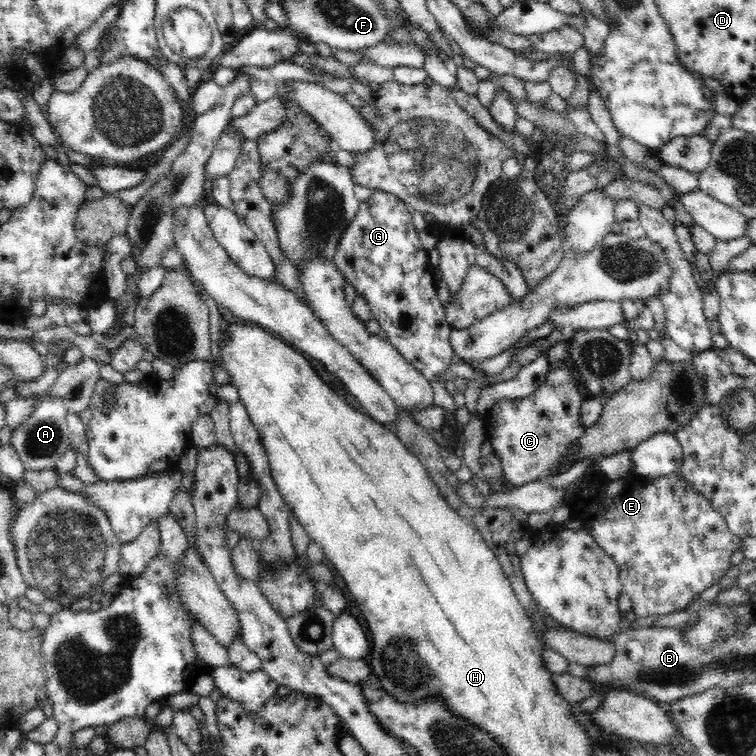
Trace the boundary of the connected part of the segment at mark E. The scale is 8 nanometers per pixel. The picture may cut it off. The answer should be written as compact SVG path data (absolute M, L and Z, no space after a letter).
M602 471L596 472L589 477L580 477L577 480L577 483L571 483L567 488L575 488L569 492L567 499L564 499L562 506L567 506L571 510L571 516L574 516L574 519L581 520L583 528L585 528L596 540L596 543L608 556L614 559L614 562L619 568L619 579L623 584L623 592L628 594L631 598L632 609L637 614L638 617L642 616L659 616L660 614L670 614L672 612L685 610L687 604L690 602L692 597L700 595L704 590L708 590L712 584L716 584L722 580L726 572L732 567L730 563L730 557L732 554L742 546L741 538L733 535L730 531L730 527L724 521L722 514L718 513L714 507L710 506L708 502L708 497L704 495L698 495L698 491L694 489L694 485L680 477L678 473L666 473L665 475L660 475L656 480L645 480L645 478L635 478L629 472L625 477L621 479L612 480L606 477Z

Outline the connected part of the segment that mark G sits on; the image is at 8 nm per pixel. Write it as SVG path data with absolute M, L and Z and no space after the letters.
M374 190L369 199L360 203L354 220L344 231L333 262L338 266L338 271L342 273L346 283L356 290L356 295L362 295L368 301L374 318L388 334L390 345L430 381L435 405L455 413L457 407L454 404L454 396L450 396L445 383L438 380L438 376L453 362L452 328L446 318L445 308L438 300L438 278L429 265L428 251L422 247L418 232L412 223L411 211L406 202L389 192Z

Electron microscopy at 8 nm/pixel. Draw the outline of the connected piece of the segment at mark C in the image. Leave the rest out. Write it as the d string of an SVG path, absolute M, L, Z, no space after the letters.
M566 360L549 365L545 381L538 390L528 398L520 400L500 400L497 406L490 408L490 412L484 417L486 423L487 438L493 446L495 454L503 464L503 479L513 487L519 487L534 480L542 479L544 474L550 472L552 466L564 462L566 454L578 444L578 438L587 429L582 425L581 405L585 395L582 392L580 381L576 379L576 374L572 366Z

